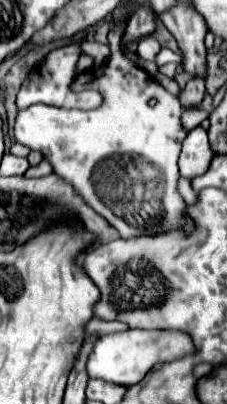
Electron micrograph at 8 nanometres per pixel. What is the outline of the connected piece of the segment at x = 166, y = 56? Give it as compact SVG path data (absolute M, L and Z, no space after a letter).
M163 47L163 49L159 51L159 55L157 55L155 63L157 63L157 65L165 65L165 63L177 63L177 65L179 65L179 63L181 63L181 55L179 55L179 53L173 53L171 49L165 49L165 47Z

